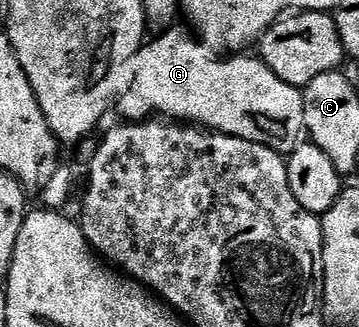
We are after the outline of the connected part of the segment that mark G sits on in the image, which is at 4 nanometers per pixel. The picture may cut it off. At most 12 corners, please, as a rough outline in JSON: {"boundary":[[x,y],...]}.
{"boundary":[[190,31],[148,39],[117,100],[290,153],[300,89]]}

